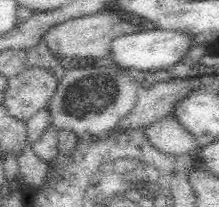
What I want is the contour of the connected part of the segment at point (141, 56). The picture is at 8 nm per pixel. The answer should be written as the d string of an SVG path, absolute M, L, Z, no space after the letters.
M161 29L137 30L131 34L123 34L110 41L109 61L121 69L167 70L175 62L181 62L190 49L189 37L179 31L166 31Z

